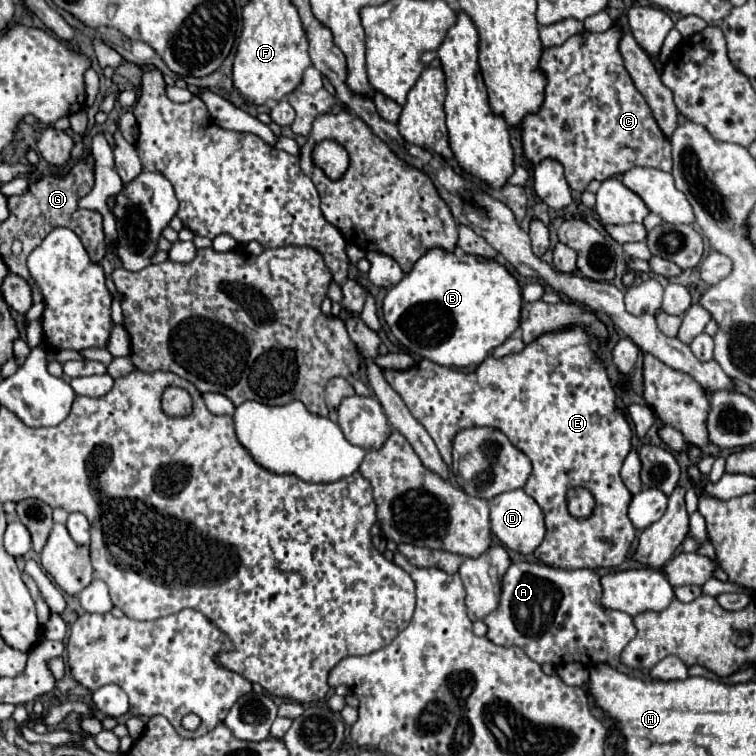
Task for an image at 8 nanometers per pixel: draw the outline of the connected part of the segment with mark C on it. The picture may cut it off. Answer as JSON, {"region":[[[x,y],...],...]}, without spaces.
{"region":[[[613,24],[607,32],[579,32],[563,46],[545,48],[539,70],[547,78],[545,100],[535,114],[521,122],[523,154],[531,164],[553,158],[565,168],[569,186],[583,192],[591,180],[621,176],[635,166],[671,172],[671,144],[659,130],[645,98],[633,86],[619,52],[623,30]]]}

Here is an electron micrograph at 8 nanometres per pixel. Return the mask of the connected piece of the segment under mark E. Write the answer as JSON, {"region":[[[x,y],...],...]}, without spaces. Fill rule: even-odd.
{"region":[[[569,326],[569,328],[563,328],[561,332],[547,332],[547,334],[539,336],[537,340],[533,340],[531,344],[527,344],[527,346],[525,346],[521,352],[517,352],[517,354],[509,354],[509,356],[499,358],[499,360],[493,358],[493,356],[485,358],[473,372],[461,372],[461,370],[453,370],[453,368],[439,366],[439,364],[435,364],[435,362],[431,362],[431,360],[421,360],[421,362],[417,362],[413,368],[403,370],[403,372],[399,372],[399,370],[385,370],[385,378],[387,378],[387,382],[391,384],[391,388],[403,398],[403,402],[405,402],[407,408],[409,408],[409,412],[411,412],[411,414],[423,424],[423,428],[429,432],[429,436],[433,438],[433,442],[435,442],[435,446],[437,446],[437,450],[439,450],[439,454],[441,454],[441,458],[445,460],[447,466],[451,464],[451,442],[453,442],[453,436],[455,436],[459,430],[471,428],[471,426],[491,426],[491,428],[501,430],[501,432],[511,440],[511,444],[513,444],[515,448],[519,448],[521,452],[525,452],[525,454],[529,456],[529,460],[531,460],[531,464],[533,464],[533,472],[531,472],[531,476],[529,476],[529,480],[527,480],[527,484],[525,484],[523,490],[525,490],[525,492],[539,504],[539,508],[543,510],[543,514],[545,514],[545,528],[547,528],[543,542],[541,542],[541,544],[535,548],[535,552],[533,552],[539,562],[543,562],[543,564],[547,564],[547,566],[553,566],[553,568],[567,568],[567,570],[573,570],[573,568],[613,568],[613,566],[619,566],[619,564],[627,558],[629,546],[631,546],[631,542],[635,540],[635,528],[633,528],[631,520],[627,518],[629,500],[631,500],[633,496],[631,496],[631,492],[625,488],[625,484],[623,484],[623,480],[621,480],[621,476],[619,476],[619,470],[621,470],[621,464],[623,464],[625,456],[627,456],[629,450],[631,450],[633,432],[631,432],[631,428],[629,428],[629,422],[627,422],[623,410],[617,406],[617,396],[615,396],[615,390],[613,390],[613,386],[611,386],[611,382],[609,382],[609,376],[607,376],[607,372],[605,372],[603,360],[601,360],[601,358],[597,356],[597,352],[591,348],[591,338],[587,336],[585,328],[581,328],[581,326]],[[579,486],[581,486],[581,488],[587,488],[587,490],[593,494],[593,498],[595,498],[595,508],[593,508],[591,516],[589,516],[589,518],[583,518],[583,520],[571,516],[569,510],[567,510],[567,490],[569,490],[569,488],[579,488]]]}

